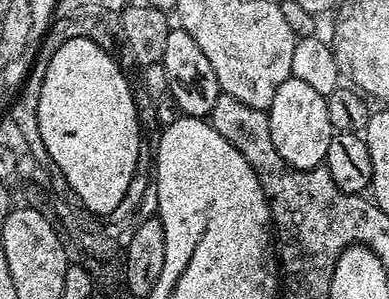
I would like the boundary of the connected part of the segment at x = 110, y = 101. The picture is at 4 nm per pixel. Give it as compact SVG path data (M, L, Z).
M90 38L70 39L63 43L62 47L54 53L53 59L46 70L46 77L42 82L42 93L38 102L38 130L41 132L42 142L48 152L48 160L53 166L60 168L60 173L64 176L66 184L72 188L72 193L84 204L83 208L88 211L98 211L94 209L111 209L116 211L120 208L122 197L126 195L126 189L130 184L131 176L135 173L135 165L138 163L138 151L142 144L140 138L140 128L142 122L136 111L136 101L133 97L133 86L128 86L128 81L124 78L124 73L120 70L120 65L107 53L108 49L103 44L92 42Z

